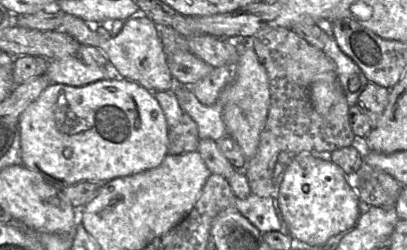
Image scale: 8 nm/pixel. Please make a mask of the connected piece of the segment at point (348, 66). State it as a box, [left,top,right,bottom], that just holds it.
[323,23,370,107]

